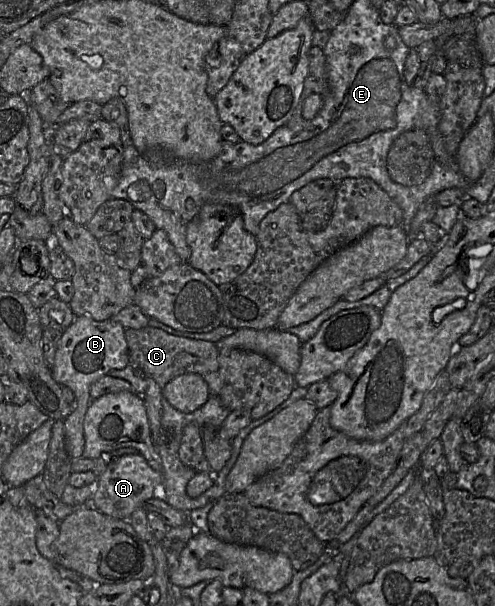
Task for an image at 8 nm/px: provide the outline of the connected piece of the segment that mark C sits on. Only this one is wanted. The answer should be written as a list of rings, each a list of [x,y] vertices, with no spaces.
[[[156,327],[142,329],[125,329],[125,338],[128,345],[130,363],[145,377],[153,378],[162,389],[174,378],[196,373],[207,382],[211,396],[218,396],[222,388],[220,377],[219,354],[217,344],[176,336]]]

